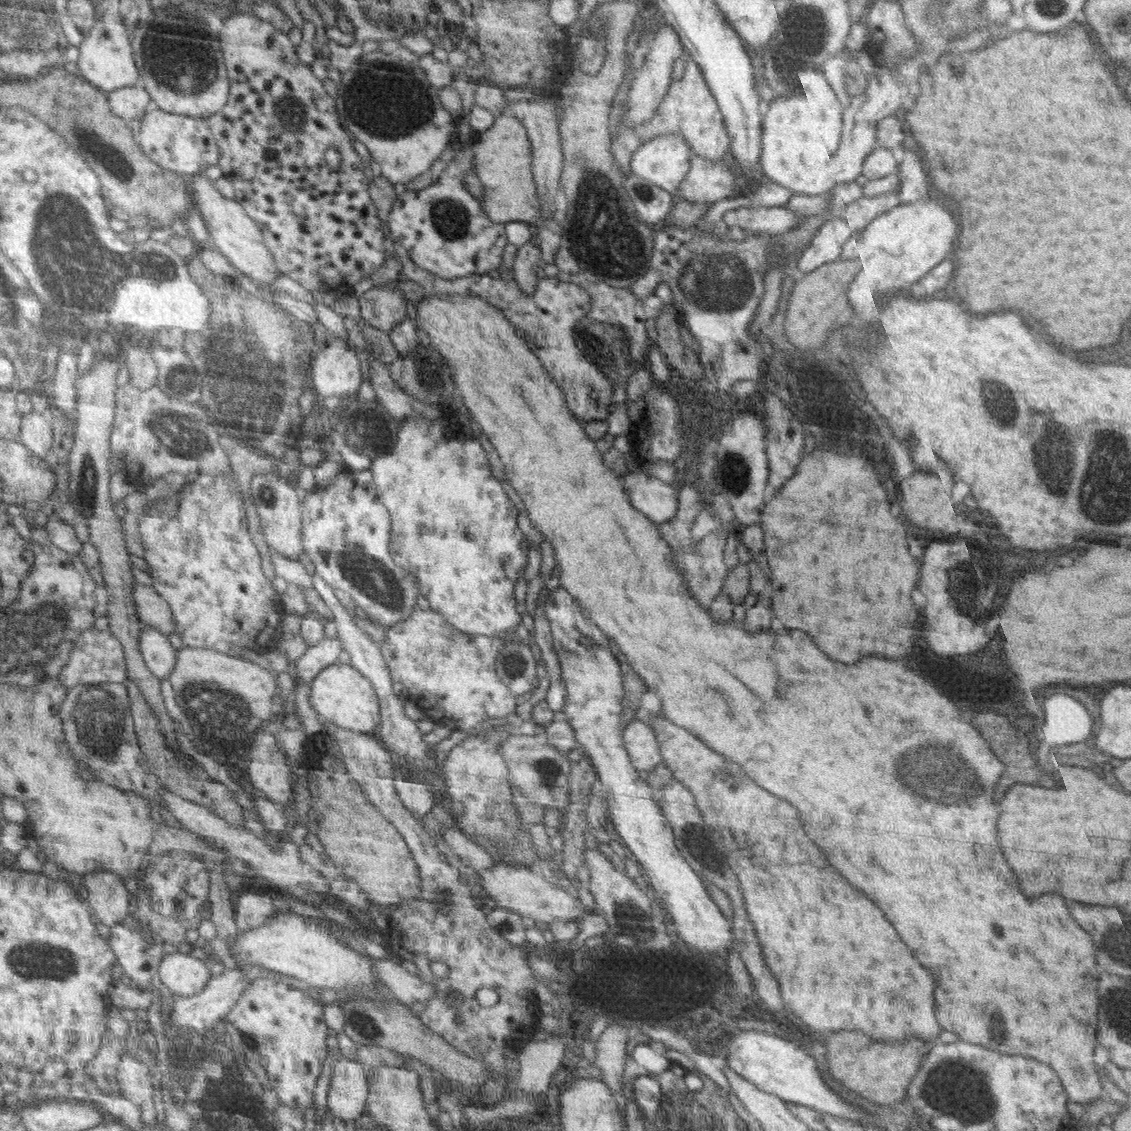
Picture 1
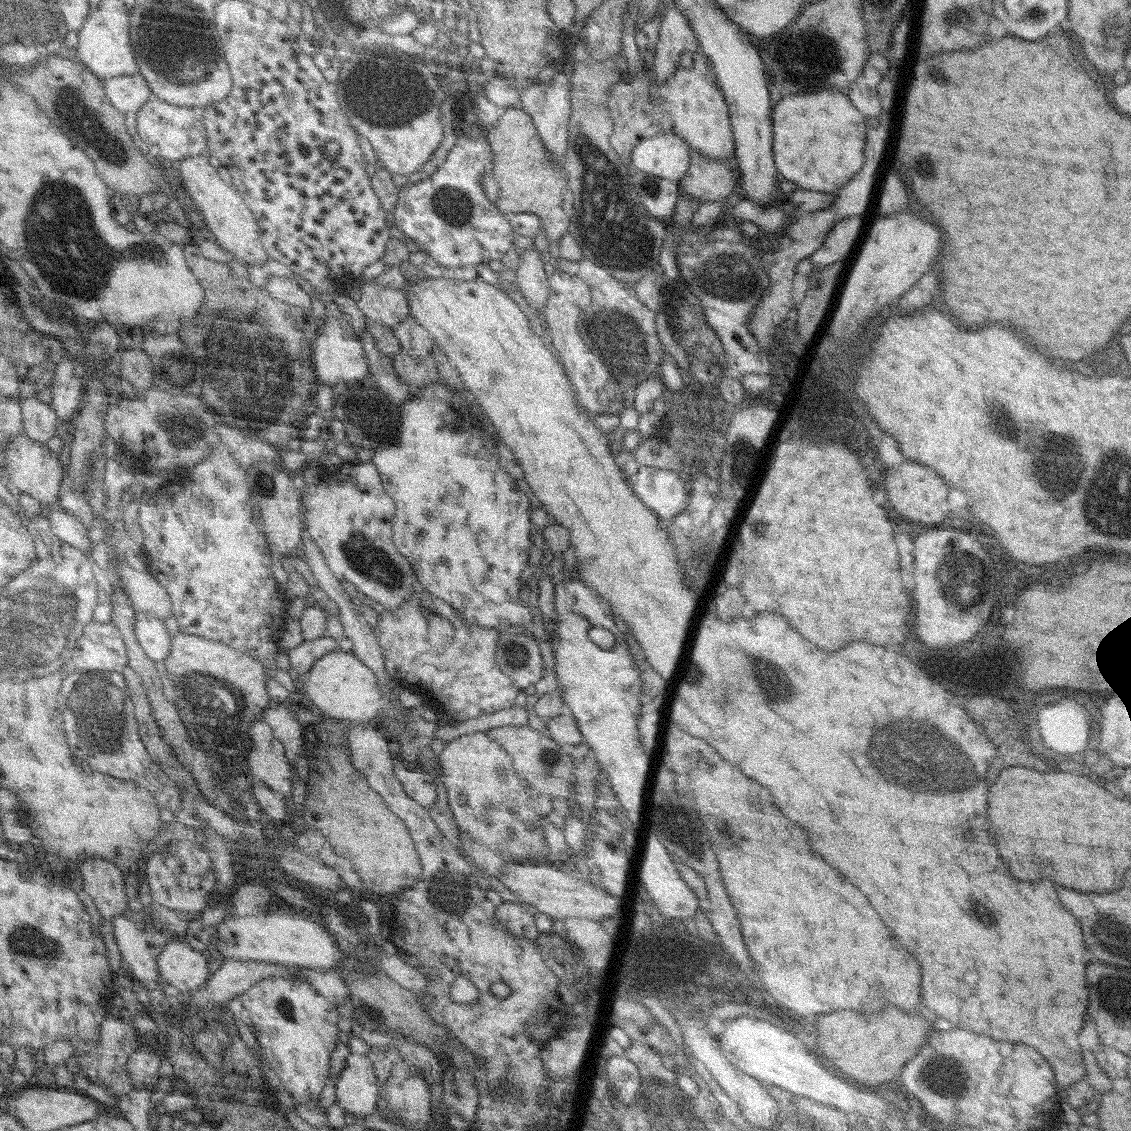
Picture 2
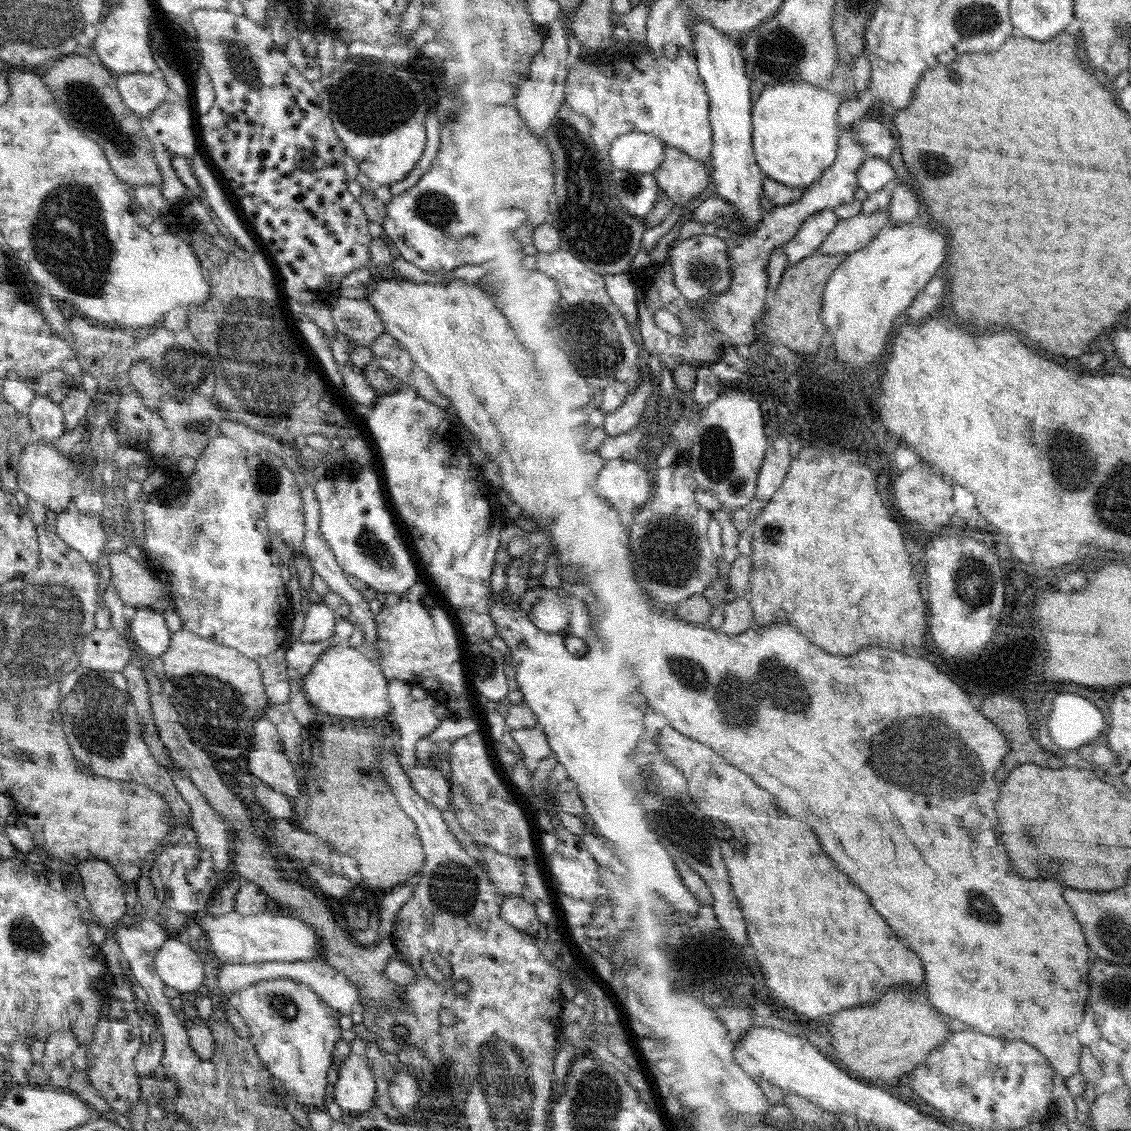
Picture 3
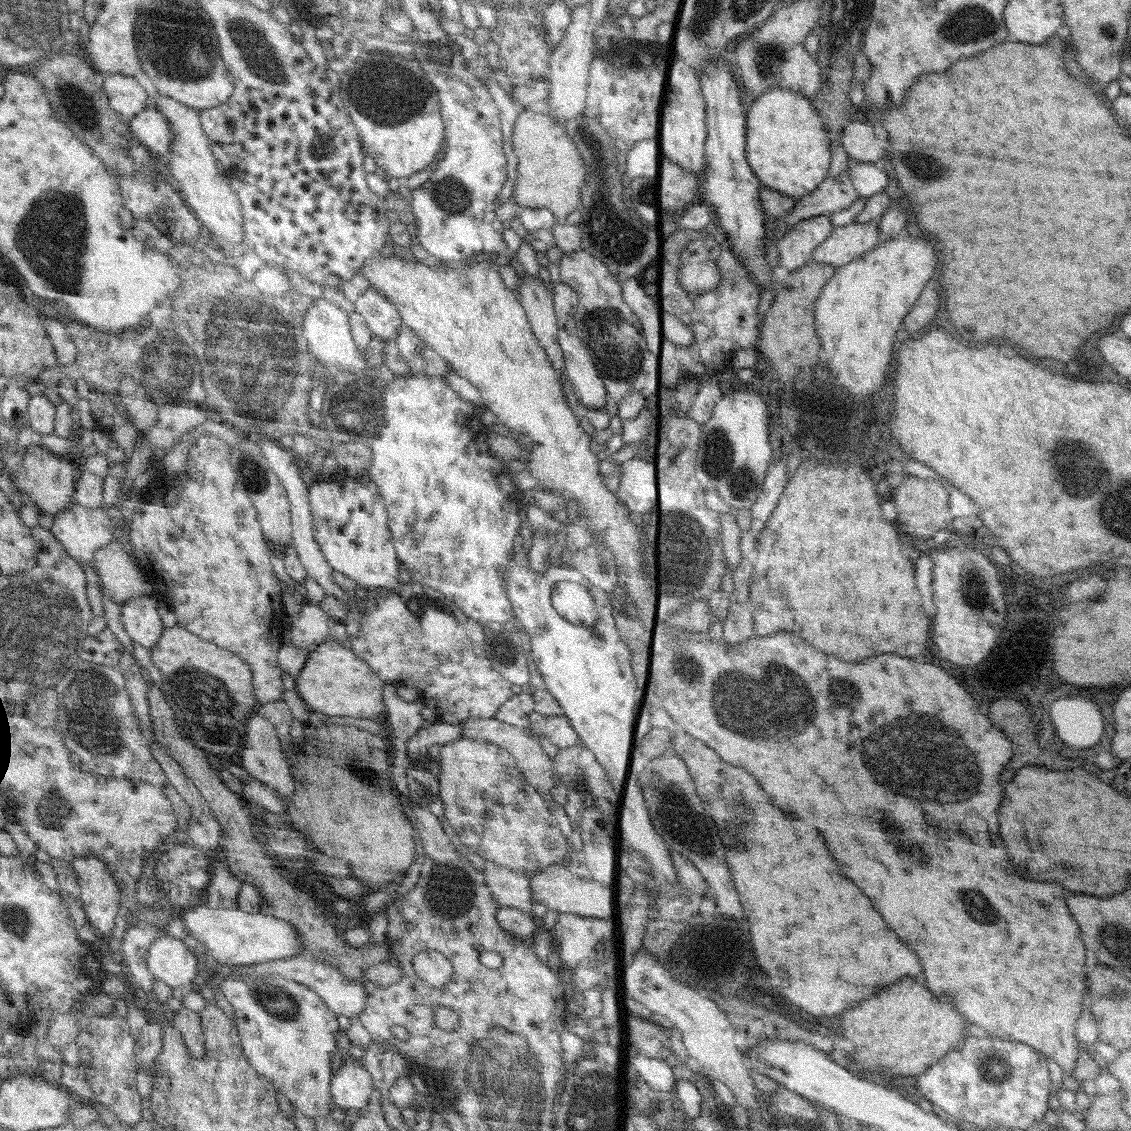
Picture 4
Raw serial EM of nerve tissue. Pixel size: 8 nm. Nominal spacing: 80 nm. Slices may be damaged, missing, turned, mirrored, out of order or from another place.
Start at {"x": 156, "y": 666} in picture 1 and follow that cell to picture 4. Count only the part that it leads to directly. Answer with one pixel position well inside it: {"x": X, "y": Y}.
{"x": 139, "y": 616}

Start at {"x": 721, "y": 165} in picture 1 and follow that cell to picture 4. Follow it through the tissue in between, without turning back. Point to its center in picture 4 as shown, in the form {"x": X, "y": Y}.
{"x": 672, "y": 186}

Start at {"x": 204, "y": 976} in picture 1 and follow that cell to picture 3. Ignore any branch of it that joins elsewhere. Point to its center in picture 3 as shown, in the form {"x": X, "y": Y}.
{"x": 177, "y": 966}

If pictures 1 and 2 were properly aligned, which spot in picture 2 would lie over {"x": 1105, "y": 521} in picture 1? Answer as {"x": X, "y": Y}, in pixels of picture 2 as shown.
{"x": 1103, "y": 531}

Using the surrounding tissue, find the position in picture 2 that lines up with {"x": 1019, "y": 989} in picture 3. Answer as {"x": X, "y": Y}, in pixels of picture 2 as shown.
{"x": 1017, "y": 991}

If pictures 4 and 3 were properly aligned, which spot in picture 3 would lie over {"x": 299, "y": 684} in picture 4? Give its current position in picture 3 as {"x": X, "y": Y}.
{"x": 304, "y": 685}

